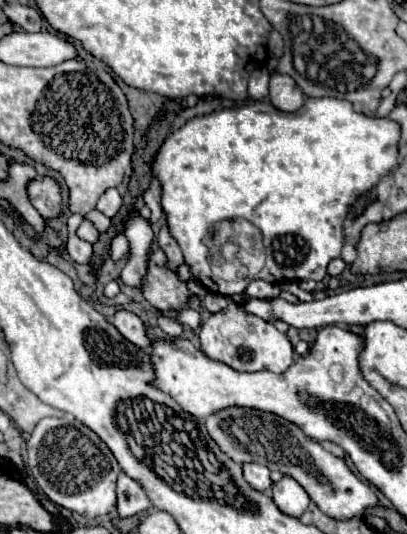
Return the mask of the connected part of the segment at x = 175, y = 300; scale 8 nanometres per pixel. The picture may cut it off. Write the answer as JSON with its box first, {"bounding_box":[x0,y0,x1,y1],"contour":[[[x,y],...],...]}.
{"bounding_box":[142,246,192,310],"contour":[[[154,246],[150,252],[150,268],[142,286],[144,298],[158,310],[182,310],[192,296],[186,282],[178,278],[178,270],[166,266],[166,254]]]}

